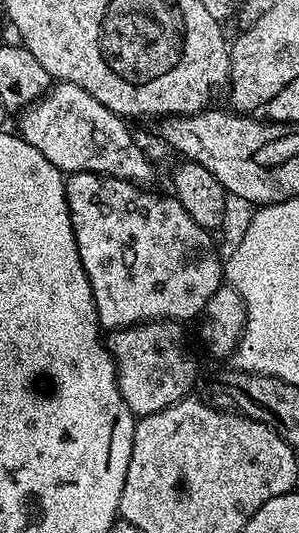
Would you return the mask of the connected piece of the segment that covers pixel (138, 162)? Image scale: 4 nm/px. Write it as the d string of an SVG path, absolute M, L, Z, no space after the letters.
M58 82L50 86L46 95L20 112L19 134L26 139L51 165L63 173L90 171L96 175L110 175L126 179L129 183L148 184L153 167L145 151L133 140L130 124L122 116L107 109L91 93L79 89L79 85Z

